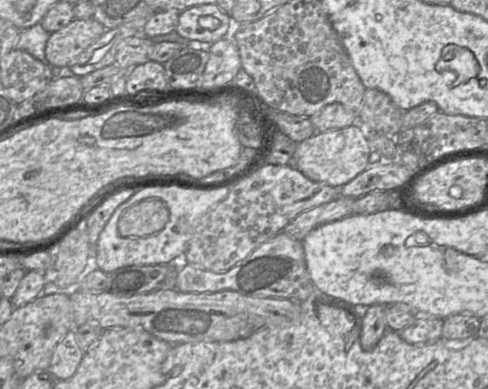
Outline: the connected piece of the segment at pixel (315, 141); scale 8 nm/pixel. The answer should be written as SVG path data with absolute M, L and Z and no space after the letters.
M358 124L325 132L316 132L299 142L293 155L295 167L307 178L329 184L343 186L369 167L371 146Z

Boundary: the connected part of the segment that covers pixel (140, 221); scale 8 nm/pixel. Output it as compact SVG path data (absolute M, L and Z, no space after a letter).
M157 198L145 199L127 209L118 221L122 237L144 237L157 233L169 220L169 210Z

